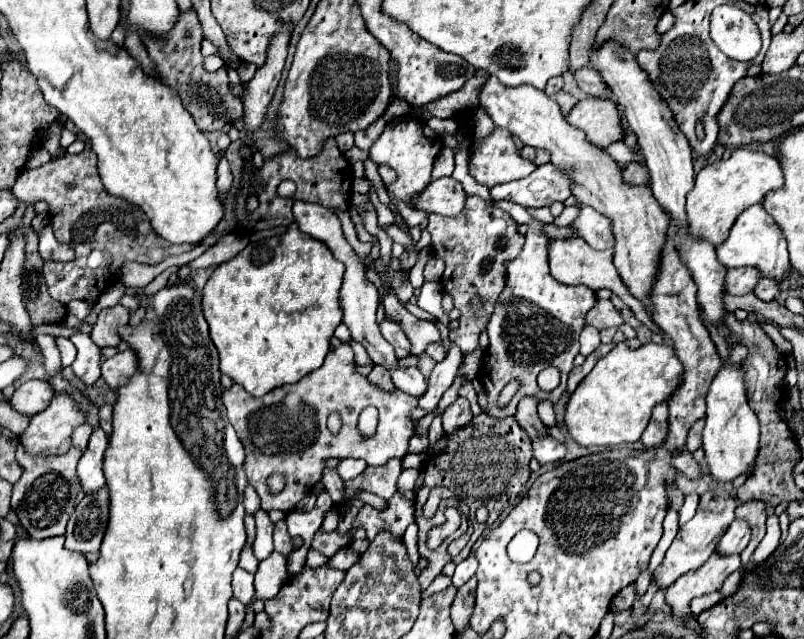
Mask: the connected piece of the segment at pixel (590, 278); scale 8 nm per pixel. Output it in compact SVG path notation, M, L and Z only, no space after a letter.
M572 238L572 240L552 240L550 242L550 274L562 282L562 284L584 284L592 290L602 290L602 288L608 288L612 290L616 296L620 296L620 300L634 312L634 316L644 324L648 326L652 332L656 334L662 334L662 330L650 320L650 314L646 312L646 306L640 304L640 300L636 300L628 288L624 286L624 282L620 280L614 264L612 264L612 256L614 252L612 250L594 250L590 248L584 240L580 238Z

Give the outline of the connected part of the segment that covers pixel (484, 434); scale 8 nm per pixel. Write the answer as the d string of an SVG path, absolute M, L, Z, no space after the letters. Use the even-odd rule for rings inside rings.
M474 416L472 422L448 436L448 446L444 452L430 458L426 464L426 478L424 488L420 488L418 498L414 502L418 512L418 522L422 522L422 506L430 494L432 488L444 486L452 490L454 496L464 500L470 508L470 524L474 526L474 534L470 544L466 546L466 552L470 552L470 546L480 538L480 534L492 526L492 522L506 510L508 506L514 506L524 484L530 478L528 462L532 458L532 440L530 436L520 428L516 418L504 418L504 420L492 420L490 416ZM486 506L490 510L490 520L486 524L478 524L474 520L474 512Z

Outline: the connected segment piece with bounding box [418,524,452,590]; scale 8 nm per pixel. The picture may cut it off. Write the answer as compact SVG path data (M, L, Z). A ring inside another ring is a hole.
M426 524L426 528L420 528L420 540L418 540L418 552L420 552L422 558L428 560L428 568L424 568L422 574L418 576L422 590L426 590L426 588L432 584L432 580L442 572L444 564L452 560L452 556L450 556L450 554L446 552L446 548L442 548L442 546L436 548L436 550L428 550L428 546L426 546L426 532L430 530L428 526L430 526L430 524Z

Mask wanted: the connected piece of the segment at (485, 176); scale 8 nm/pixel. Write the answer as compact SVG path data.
M494 128L470 156L470 174L488 188L524 178L534 166L532 160L520 156L512 134L501 128Z

